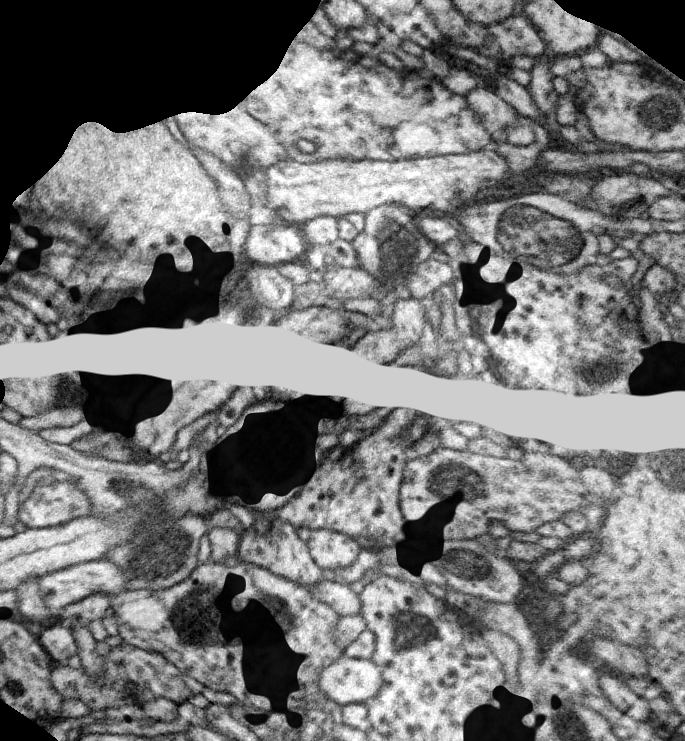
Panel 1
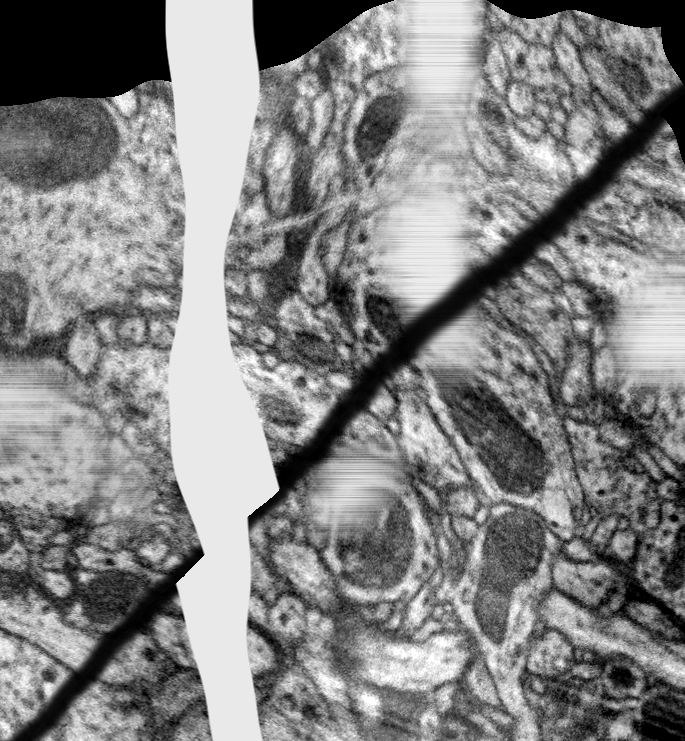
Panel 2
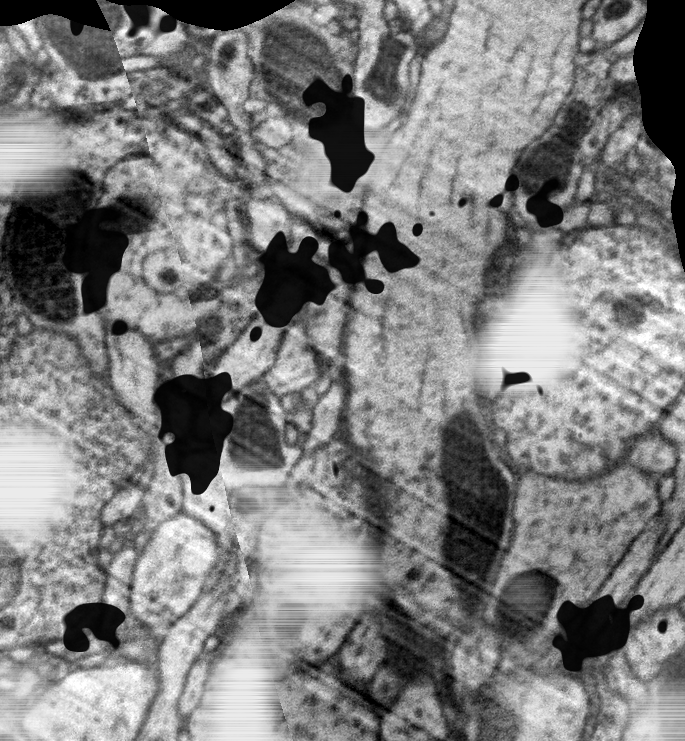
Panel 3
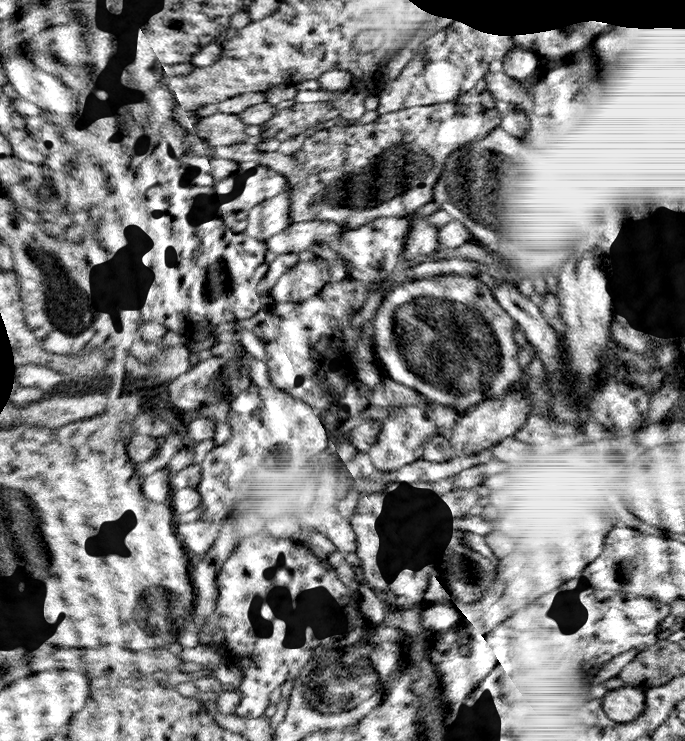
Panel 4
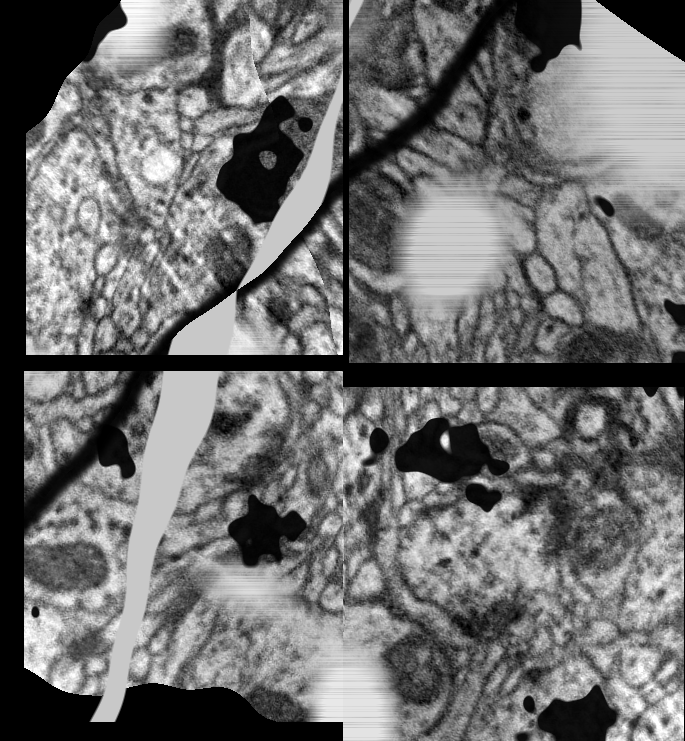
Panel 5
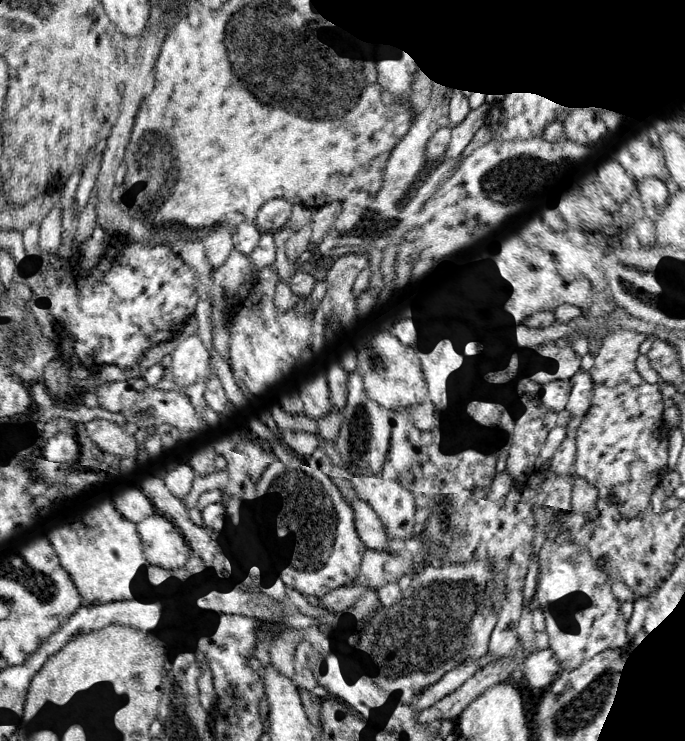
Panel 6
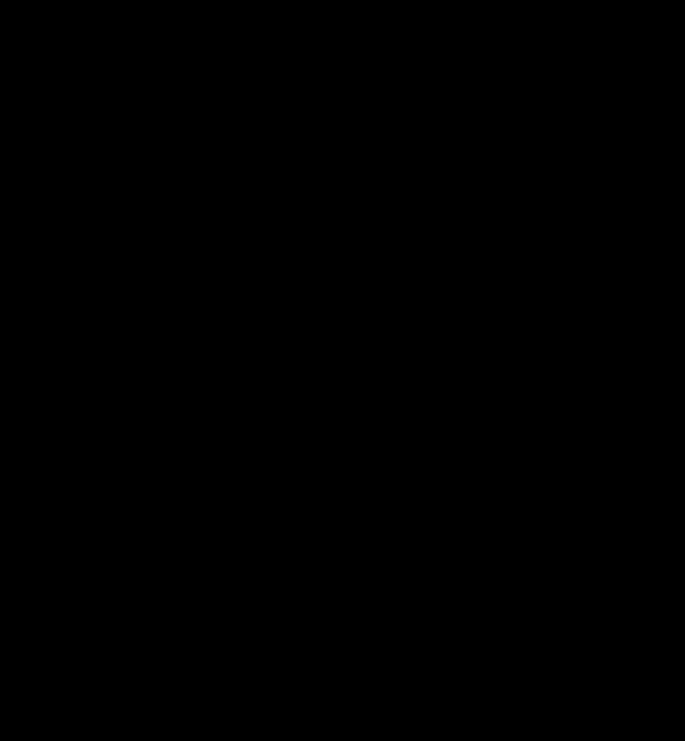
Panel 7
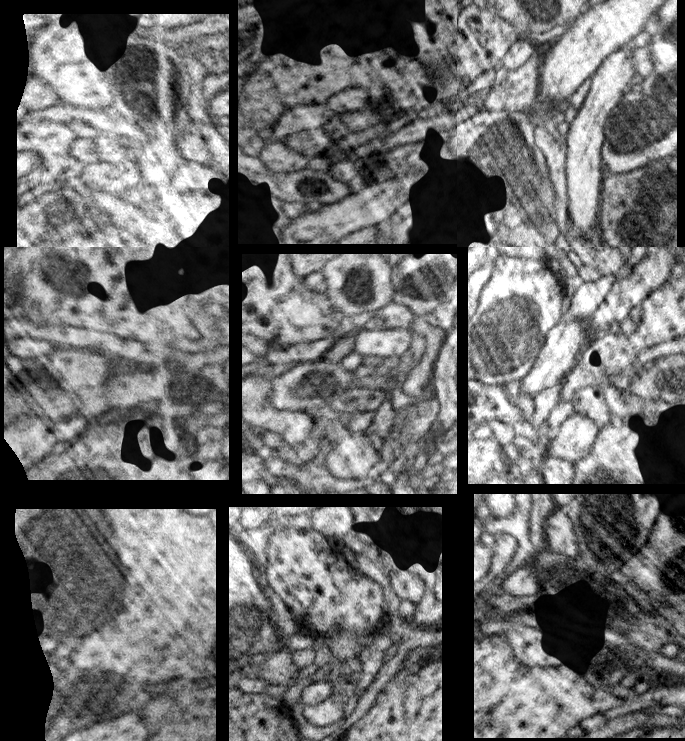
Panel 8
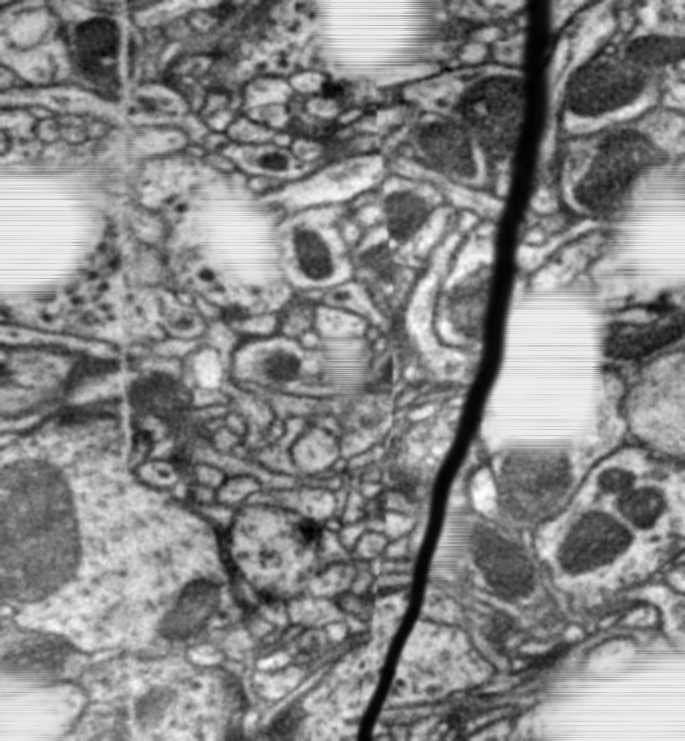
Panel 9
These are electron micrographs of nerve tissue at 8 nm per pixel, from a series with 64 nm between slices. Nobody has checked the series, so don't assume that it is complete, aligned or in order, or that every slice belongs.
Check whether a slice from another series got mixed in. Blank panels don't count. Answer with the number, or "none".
3

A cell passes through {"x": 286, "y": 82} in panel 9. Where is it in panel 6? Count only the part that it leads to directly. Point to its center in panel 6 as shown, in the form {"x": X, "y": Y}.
{"x": 578, "y": 402}

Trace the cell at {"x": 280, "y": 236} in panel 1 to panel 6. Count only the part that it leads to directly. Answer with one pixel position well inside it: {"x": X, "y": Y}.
{"x": 165, "y": 549}

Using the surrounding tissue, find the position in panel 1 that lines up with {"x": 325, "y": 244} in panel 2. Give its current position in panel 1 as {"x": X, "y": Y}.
{"x": 518, "y": 648}

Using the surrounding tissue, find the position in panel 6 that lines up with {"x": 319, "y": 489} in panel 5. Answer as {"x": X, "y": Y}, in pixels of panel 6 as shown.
{"x": 326, "y": 314}

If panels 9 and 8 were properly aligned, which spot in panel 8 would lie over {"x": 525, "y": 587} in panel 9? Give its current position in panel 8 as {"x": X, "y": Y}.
{"x": 625, "y": 617}

